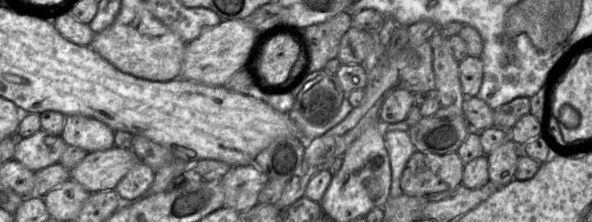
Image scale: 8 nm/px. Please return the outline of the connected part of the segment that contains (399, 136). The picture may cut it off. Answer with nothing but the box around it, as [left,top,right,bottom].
[384,130,417,197]

